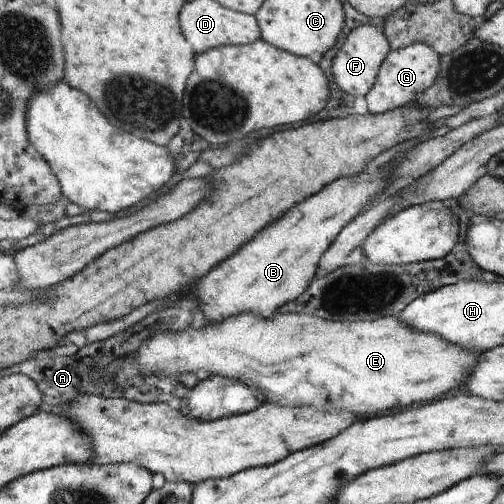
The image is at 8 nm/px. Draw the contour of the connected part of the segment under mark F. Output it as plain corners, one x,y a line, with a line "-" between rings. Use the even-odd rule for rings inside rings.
362,25
352,29
342,48
332,60
333,80
349,95
366,96
368,91
374,86
380,65
384,62
386,55
391,51
390,43
386,35
372,25

